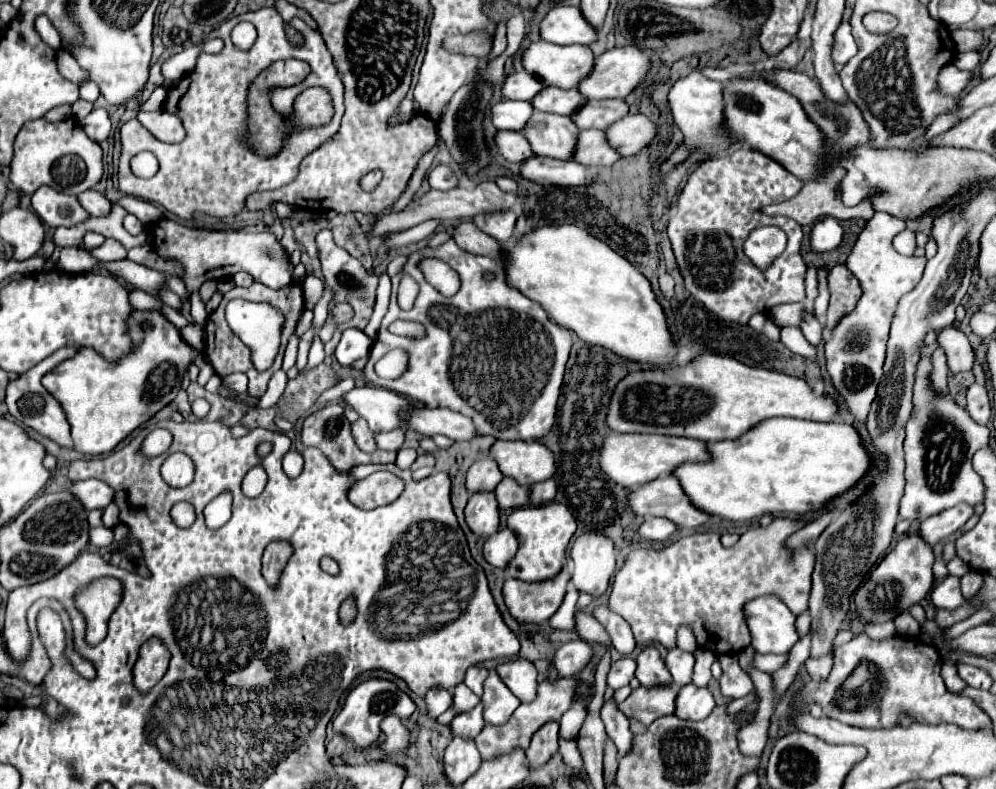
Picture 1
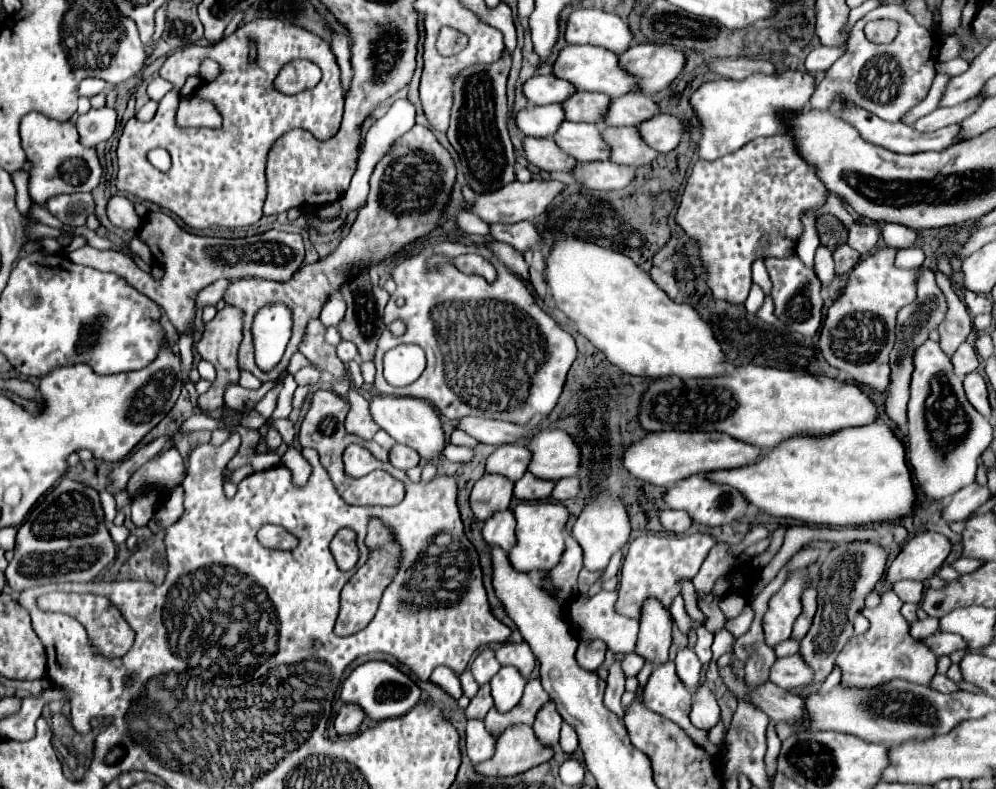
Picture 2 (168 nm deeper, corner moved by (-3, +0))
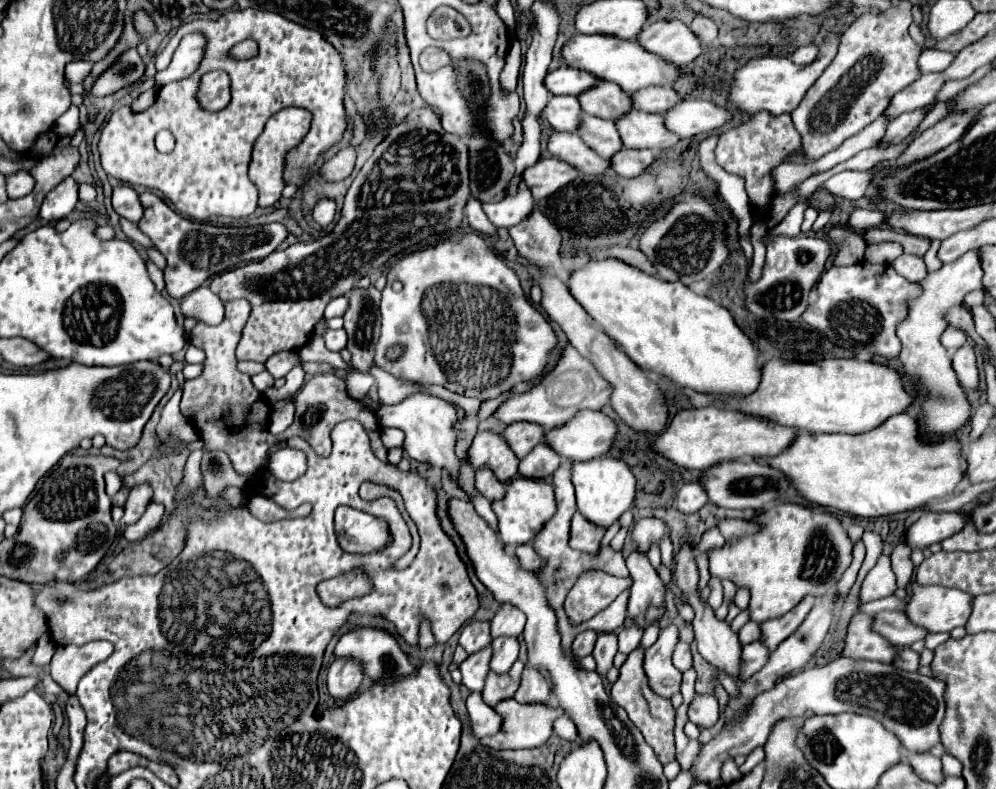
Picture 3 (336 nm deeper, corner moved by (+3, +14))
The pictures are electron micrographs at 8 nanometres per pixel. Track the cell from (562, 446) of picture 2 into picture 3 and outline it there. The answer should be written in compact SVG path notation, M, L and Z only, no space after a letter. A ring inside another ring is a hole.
M582 410L570 422L566 422L564 426L546 432L546 440L562 456L562 462L568 459L574 460L574 462L584 462L608 454L608 450L612 448L612 442L616 438L616 432L618 432L616 422L612 418L608 418L606 414Z

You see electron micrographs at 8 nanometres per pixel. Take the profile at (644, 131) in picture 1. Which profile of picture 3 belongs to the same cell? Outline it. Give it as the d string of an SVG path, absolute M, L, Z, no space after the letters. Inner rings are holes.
M686 100L664 114L666 128L680 134L682 138L692 138L696 134L714 132L732 120L732 112L724 106L706 100Z

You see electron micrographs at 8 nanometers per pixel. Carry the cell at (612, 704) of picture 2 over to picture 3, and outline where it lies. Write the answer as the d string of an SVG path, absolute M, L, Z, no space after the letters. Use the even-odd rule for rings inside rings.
M606 632L606 634L598 634L596 646L594 646L594 660L598 664L596 672L598 674L606 674L612 668L612 660L614 654L618 652L618 644L616 644L616 634L614 632Z

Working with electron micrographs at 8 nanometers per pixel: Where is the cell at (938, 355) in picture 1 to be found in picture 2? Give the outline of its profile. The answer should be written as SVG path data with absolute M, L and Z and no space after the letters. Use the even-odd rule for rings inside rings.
M932 270L932 272L936 274L936 282L942 288L942 292L946 294L946 300L948 300L948 314L946 314L944 322L938 326L938 332L940 332L940 346L942 346L942 350L946 352L948 358L952 358L956 348L972 332L972 318L968 314L966 304L950 288L950 280L940 270Z

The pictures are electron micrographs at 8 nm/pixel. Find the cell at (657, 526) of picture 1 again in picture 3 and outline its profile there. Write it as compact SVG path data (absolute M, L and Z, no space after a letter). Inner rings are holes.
M700 482L684 484L676 494L676 508L684 514L698 512L708 502L708 494L704 492L704 486Z

